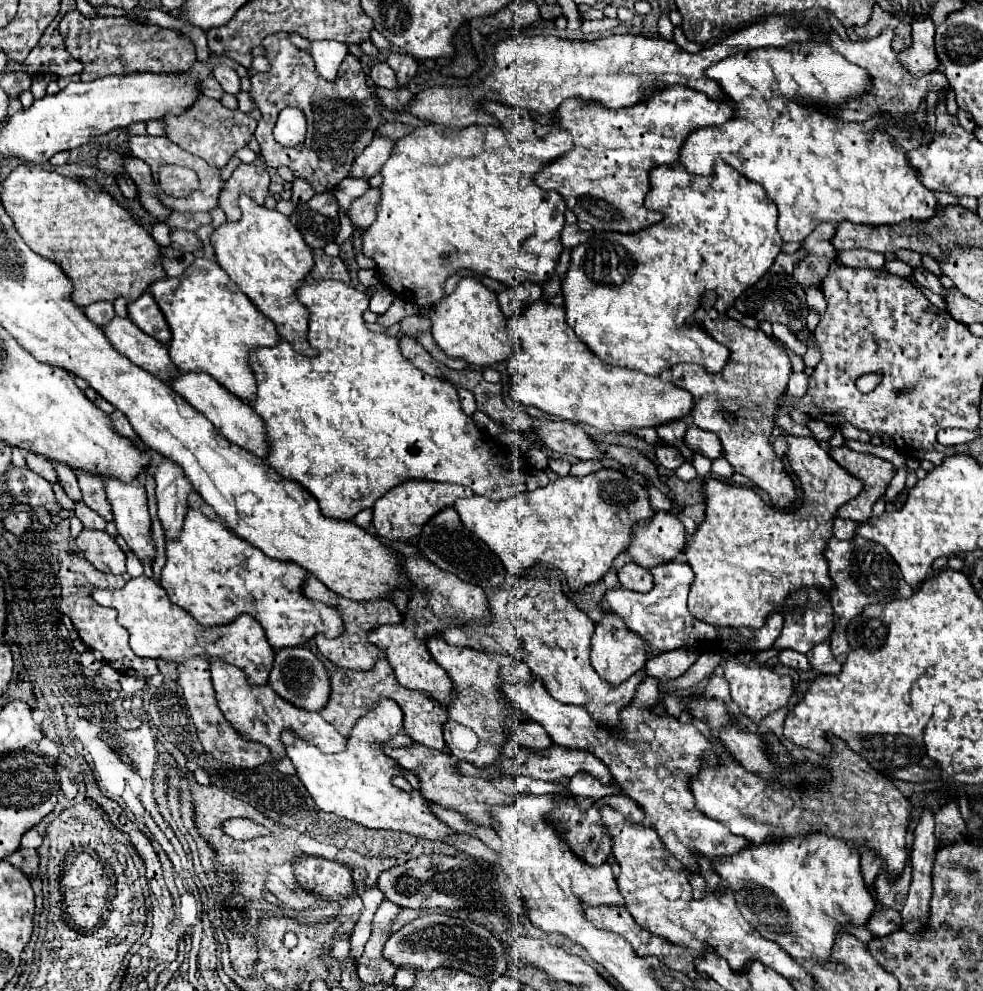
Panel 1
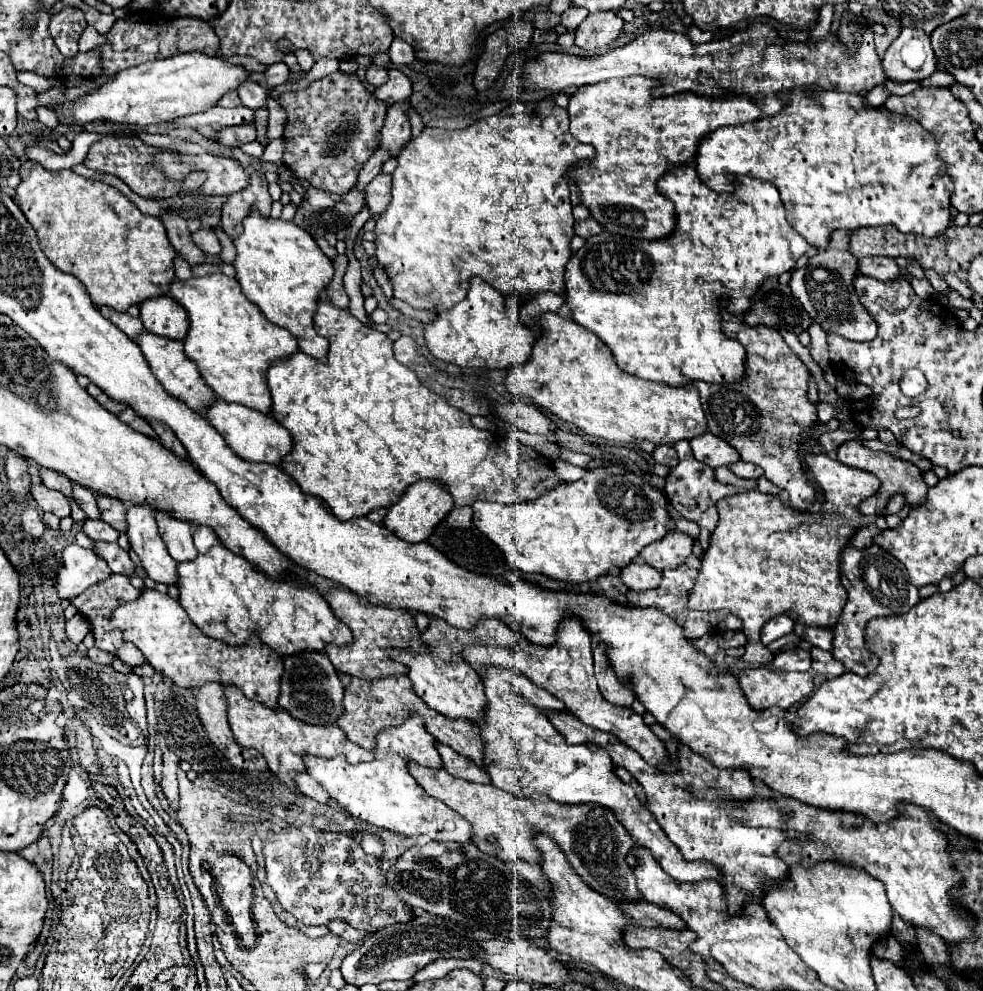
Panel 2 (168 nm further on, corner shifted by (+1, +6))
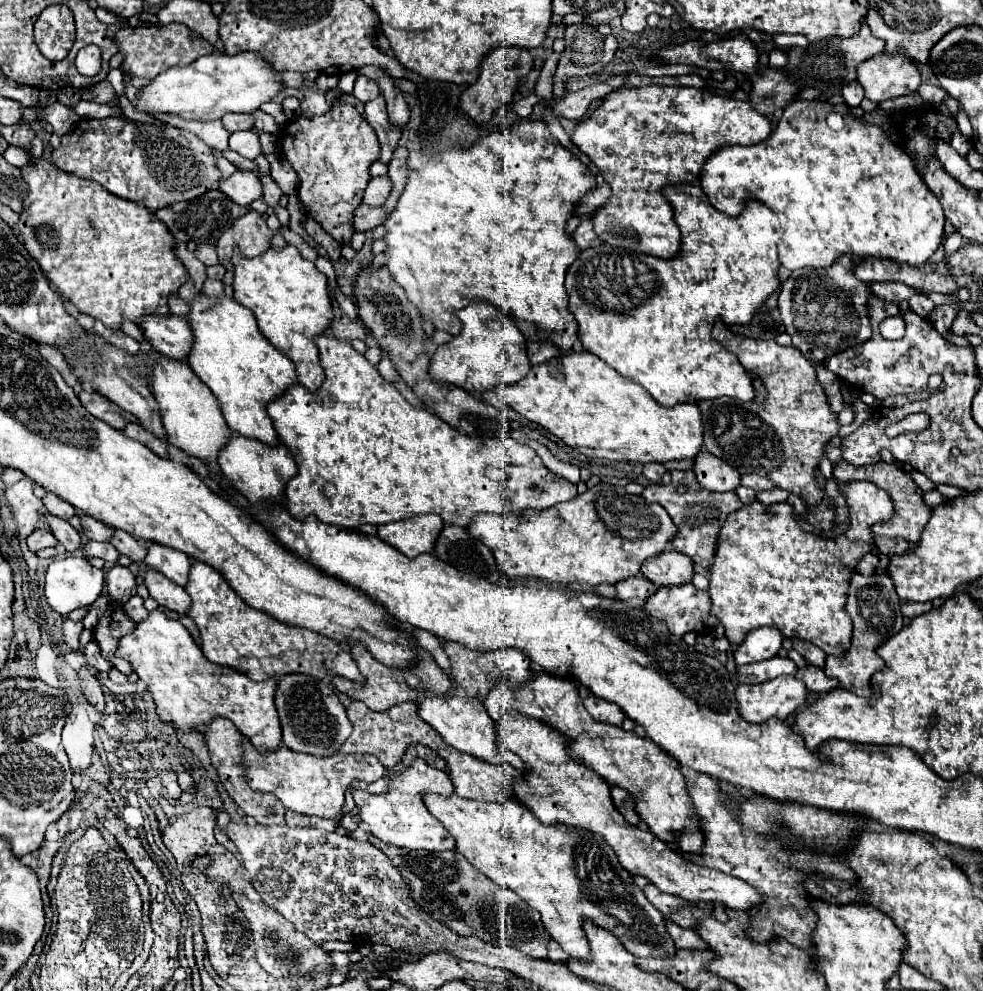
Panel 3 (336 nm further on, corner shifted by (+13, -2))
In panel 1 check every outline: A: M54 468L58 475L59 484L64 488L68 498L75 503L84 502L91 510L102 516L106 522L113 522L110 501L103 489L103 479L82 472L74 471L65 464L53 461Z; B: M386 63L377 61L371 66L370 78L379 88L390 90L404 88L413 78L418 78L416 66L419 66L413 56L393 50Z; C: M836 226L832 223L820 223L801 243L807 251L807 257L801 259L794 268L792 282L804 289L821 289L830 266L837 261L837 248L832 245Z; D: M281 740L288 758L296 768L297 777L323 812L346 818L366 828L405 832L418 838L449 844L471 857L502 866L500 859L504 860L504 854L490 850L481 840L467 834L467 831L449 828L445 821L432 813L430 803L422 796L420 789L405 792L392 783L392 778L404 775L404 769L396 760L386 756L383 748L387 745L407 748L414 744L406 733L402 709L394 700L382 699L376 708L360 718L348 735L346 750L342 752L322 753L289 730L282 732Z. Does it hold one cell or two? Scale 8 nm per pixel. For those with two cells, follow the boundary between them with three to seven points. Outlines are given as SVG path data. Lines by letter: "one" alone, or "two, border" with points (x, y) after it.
A: two, border (75, 471), (78, 486), (83, 500)
B: two, border (387, 62), (387, 65), (395, 74), (397, 88)
C: one
D: one

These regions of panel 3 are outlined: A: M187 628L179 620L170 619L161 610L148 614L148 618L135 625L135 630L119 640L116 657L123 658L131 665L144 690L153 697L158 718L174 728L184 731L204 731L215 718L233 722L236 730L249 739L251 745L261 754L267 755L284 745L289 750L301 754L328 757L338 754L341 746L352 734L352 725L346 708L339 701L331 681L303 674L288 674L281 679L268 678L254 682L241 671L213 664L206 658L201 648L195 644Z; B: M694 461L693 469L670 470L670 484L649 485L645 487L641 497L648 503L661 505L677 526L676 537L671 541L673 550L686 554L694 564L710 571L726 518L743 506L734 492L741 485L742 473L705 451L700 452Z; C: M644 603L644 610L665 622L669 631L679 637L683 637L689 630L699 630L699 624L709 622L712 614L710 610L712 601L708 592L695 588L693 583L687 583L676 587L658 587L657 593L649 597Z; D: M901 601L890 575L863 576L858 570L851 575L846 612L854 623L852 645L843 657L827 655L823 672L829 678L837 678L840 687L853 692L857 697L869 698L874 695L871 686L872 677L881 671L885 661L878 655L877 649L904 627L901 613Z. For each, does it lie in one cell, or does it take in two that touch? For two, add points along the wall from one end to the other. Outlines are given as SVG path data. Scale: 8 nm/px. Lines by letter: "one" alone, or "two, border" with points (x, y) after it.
A: two, border (278, 679), (274, 703), (281, 729), (282, 744)
B: two, border (693, 469), (696, 479), (707, 489), (733, 491)
C: one
D: one

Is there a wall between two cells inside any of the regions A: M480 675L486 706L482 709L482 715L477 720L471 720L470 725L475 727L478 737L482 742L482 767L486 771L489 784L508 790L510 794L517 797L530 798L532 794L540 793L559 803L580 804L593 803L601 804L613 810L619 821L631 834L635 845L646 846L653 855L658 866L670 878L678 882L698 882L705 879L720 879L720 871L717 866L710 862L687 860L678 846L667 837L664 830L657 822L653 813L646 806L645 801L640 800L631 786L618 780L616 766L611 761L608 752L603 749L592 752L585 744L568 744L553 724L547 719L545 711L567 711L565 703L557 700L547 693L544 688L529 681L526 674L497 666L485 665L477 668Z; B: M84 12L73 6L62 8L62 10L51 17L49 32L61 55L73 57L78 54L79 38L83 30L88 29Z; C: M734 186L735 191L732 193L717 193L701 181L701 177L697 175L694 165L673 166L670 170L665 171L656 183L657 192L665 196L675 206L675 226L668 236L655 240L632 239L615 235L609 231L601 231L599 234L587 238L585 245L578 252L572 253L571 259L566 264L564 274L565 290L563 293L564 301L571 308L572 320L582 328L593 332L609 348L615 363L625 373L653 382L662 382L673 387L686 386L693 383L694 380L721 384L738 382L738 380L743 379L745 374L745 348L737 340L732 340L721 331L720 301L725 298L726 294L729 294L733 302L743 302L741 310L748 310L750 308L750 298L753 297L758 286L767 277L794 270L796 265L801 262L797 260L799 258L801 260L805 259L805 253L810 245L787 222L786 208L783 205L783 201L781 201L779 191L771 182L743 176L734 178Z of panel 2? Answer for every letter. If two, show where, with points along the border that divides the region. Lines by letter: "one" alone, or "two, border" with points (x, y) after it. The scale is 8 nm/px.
A: one
B: one
C: one

